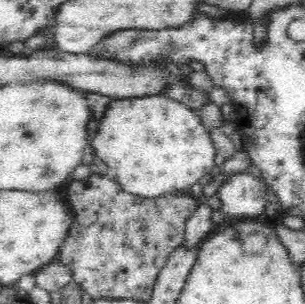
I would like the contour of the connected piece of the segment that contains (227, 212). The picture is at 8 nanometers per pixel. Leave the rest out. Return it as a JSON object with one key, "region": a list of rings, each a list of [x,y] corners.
{"region":[[[256,173],[225,175],[217,187],[215,196],[220,202],[218,210],[224,217],[265,218],[268,200],[264,188],[267,186]]]}

